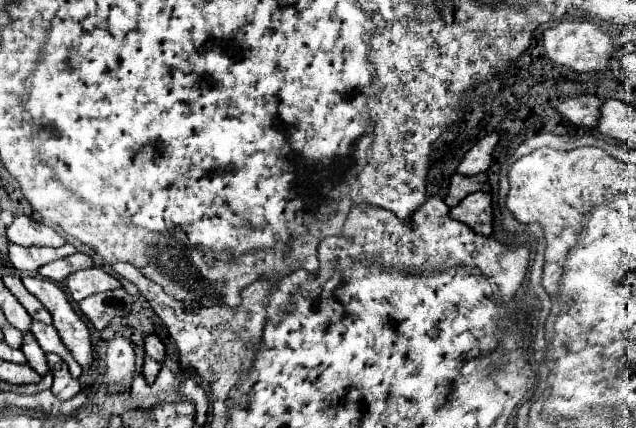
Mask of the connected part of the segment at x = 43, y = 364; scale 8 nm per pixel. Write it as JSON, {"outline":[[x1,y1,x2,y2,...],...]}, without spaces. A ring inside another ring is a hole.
{"outline":[[25,334,23,336,23,346,21,346,23,354,27,356,27,362,29,366,39,372,41,376,45,376,49,372,49,366,47,366,47,358,45,358,45,352,41,350,41,346,37,344,35,336,33,334]]}

